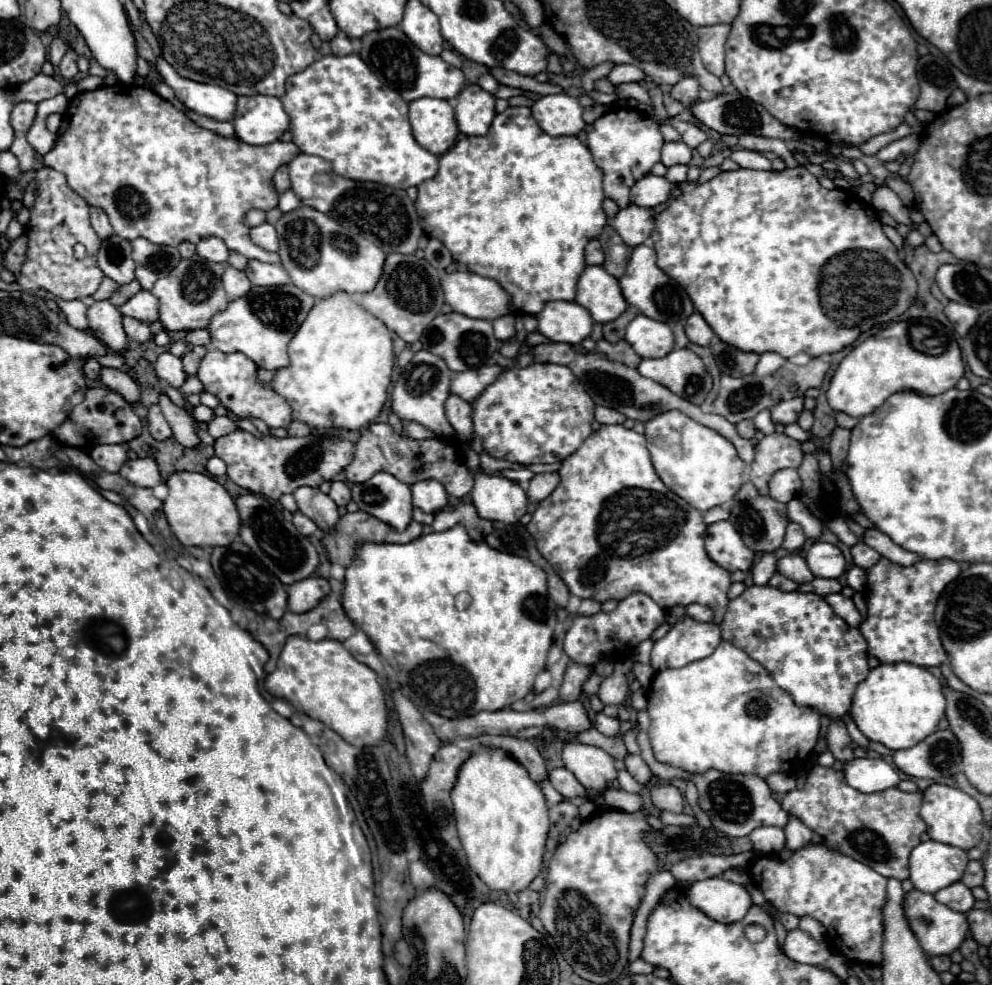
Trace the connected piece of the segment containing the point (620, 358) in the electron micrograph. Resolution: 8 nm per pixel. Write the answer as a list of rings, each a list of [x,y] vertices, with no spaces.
[[[620,340],[620,342],[616,342],[612,346],[612,354],[614,354],[614,360],[616,362],[622,362],[622,364],[626,364],[630,368],[636,368],[640,364],[640,360],[642,360],[624,340]]]

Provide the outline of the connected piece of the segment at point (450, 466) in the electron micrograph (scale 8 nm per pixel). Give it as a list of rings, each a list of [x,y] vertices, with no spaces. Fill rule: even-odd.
[[[370,424],[368,428],[362,430],[360,440],[356,442],[354,462],[344,472],[346,472],[346,480],[354,482],[354,484],[370,480],[376,472],[388,472],[408,486],[414,482],[420,482],[420,480],[434,478],[434,480],[442,482],[446,492],[454,498],[462,498],[474,486],[474,478],[466,470],[456,446],[442,444],[440,440],[402,438],[390,428],[390,424]]]

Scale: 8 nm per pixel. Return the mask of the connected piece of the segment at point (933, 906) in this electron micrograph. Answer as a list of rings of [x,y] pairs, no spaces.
[[[910,890],[904,898],[904,912],[910,922],[912,932],[916,934],[920,946],[928,956],[940,956],[940,954],[952,954],[956,948],[960,948],[962,940],[968,936],[968,922],[966,914],[958,914],[956,910],[950,910],[946,904],[940,904],[932,894]]]

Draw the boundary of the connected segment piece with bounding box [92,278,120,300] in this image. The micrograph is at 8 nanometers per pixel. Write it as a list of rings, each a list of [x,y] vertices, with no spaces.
[[[104,278],[104,280],[102,280],[102,284],[100,284],[100,288],[94,292],[92,300],[106,300],[106,298],[110,298],[118,288],[120,288],[120,286],[118,286],[114,280]]]

